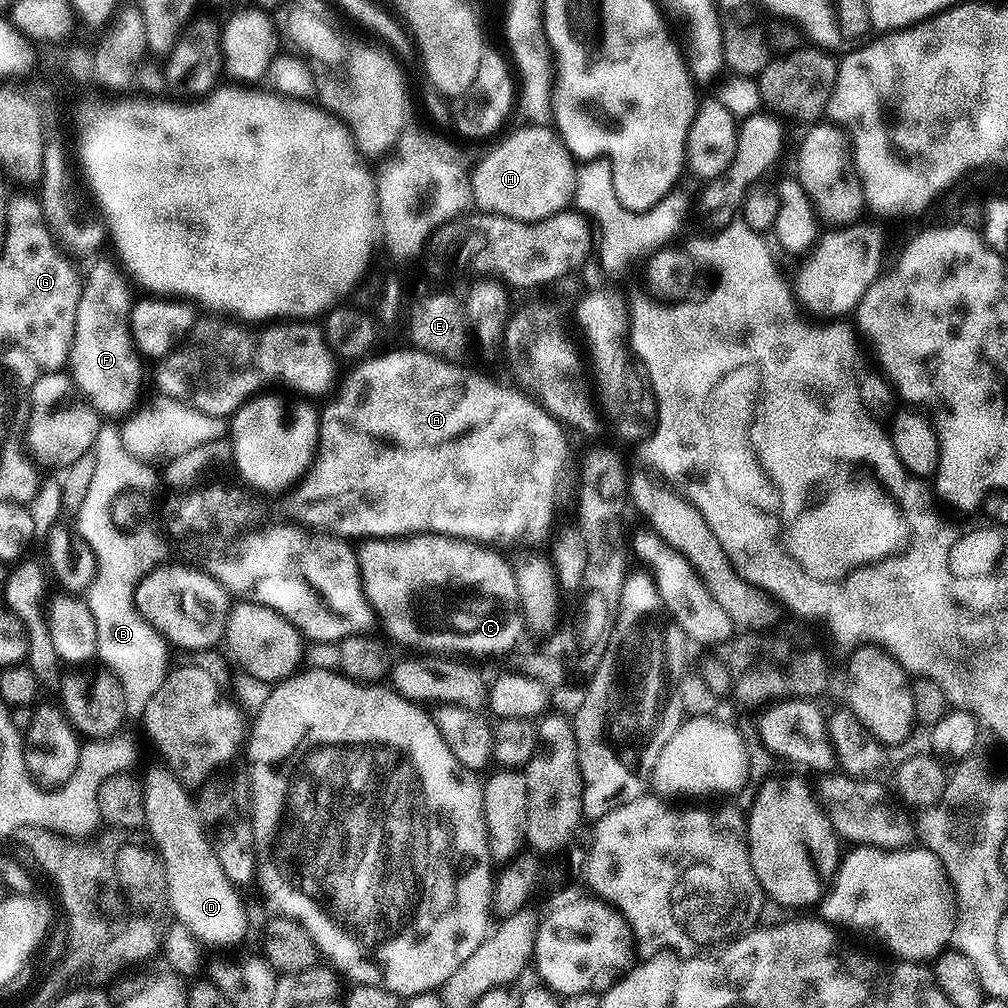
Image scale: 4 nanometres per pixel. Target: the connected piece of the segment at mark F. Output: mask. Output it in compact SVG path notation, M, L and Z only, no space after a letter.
M112 260L94 261L88 268L88 276L86 272L83 277L74 342L67 362L76 387L104 418L131 413L137 407L136 399L144 382L144 370L140 366L142 357L136 350L128 322L134 303L133 285L125 269Z

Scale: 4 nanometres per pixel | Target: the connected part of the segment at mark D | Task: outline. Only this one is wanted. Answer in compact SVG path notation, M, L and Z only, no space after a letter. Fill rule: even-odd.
M159 767L148 768L142 775L146 806L144 822L149 829L152 827L151 843L164 863L171 915L186 925L201 943L236 942L248 932L248 912L237 895L238 888L222 870L216 849L206 831L205 817L196 816L193 793L180 783L171 768Z

